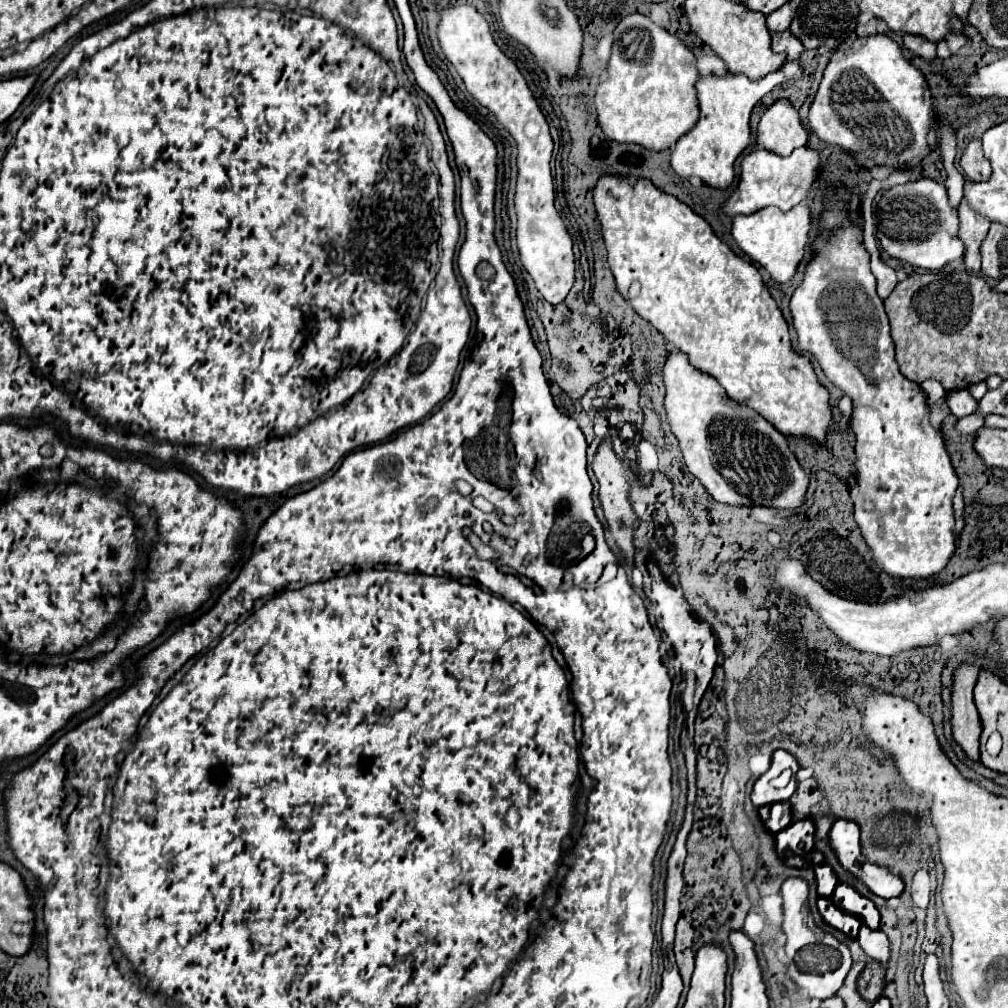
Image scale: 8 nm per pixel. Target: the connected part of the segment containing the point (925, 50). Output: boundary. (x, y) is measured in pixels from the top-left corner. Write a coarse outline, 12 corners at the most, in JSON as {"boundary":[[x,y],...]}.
{"boundary":[[905,35],[905,49],[921,59],[935,59],[937,43]]}

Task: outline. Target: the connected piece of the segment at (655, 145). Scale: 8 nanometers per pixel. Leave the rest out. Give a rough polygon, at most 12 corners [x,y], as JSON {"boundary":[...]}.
{"boundary":[[635,13],[595,105],[611,141],[663,151],[699,121],[695,55]]}

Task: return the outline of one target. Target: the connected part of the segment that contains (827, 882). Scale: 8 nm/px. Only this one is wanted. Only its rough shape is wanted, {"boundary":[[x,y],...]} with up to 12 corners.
{"boundary":[[829,863],[817,865],[817,891],[831,897],[837,875]]}

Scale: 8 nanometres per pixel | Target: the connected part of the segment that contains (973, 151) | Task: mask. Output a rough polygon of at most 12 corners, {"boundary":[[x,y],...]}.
{"boundary":[[971,141],[961,167],[971,181],[987,181],[991,163],[981,141]]}

